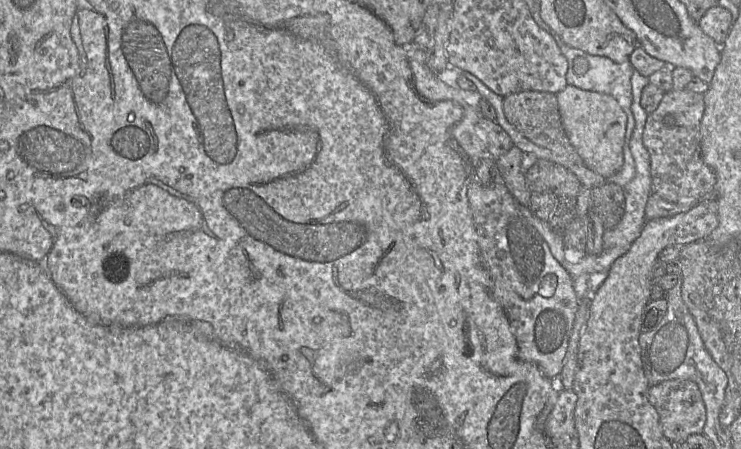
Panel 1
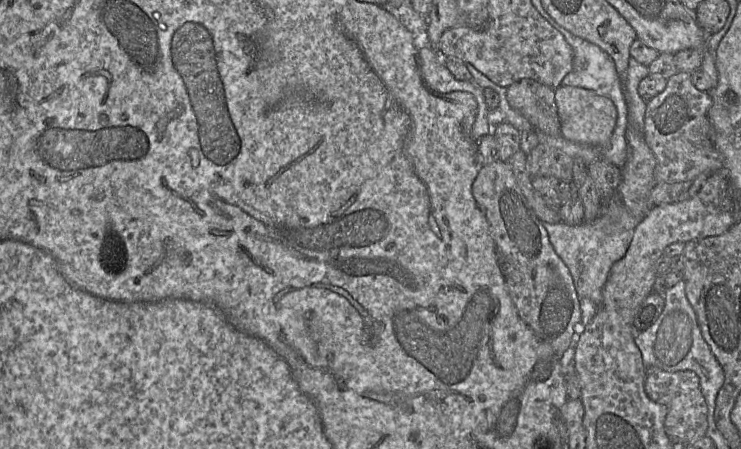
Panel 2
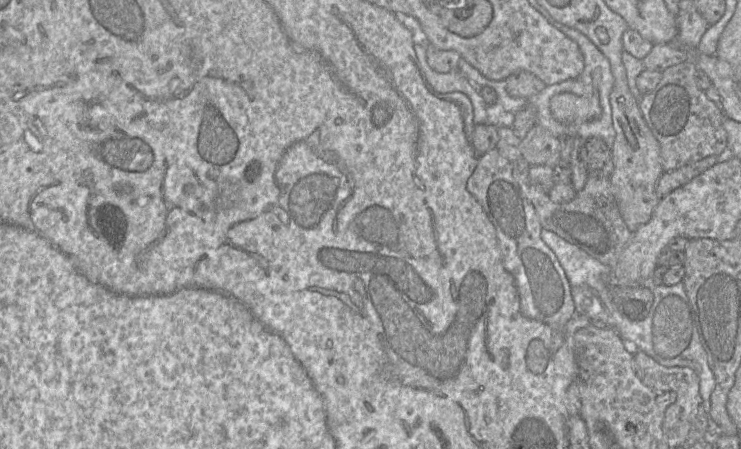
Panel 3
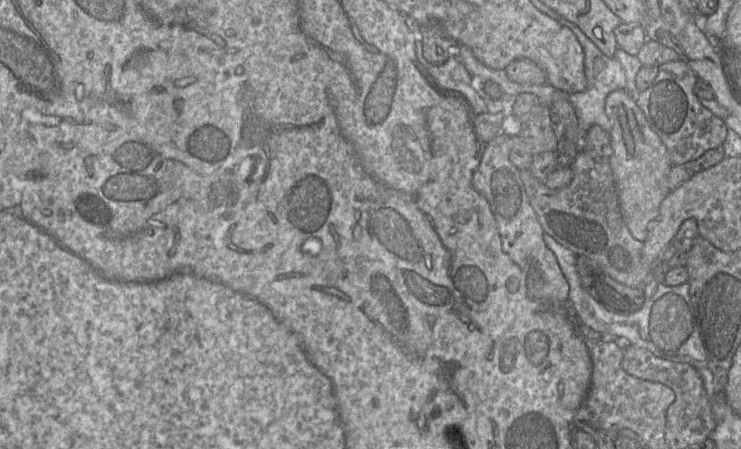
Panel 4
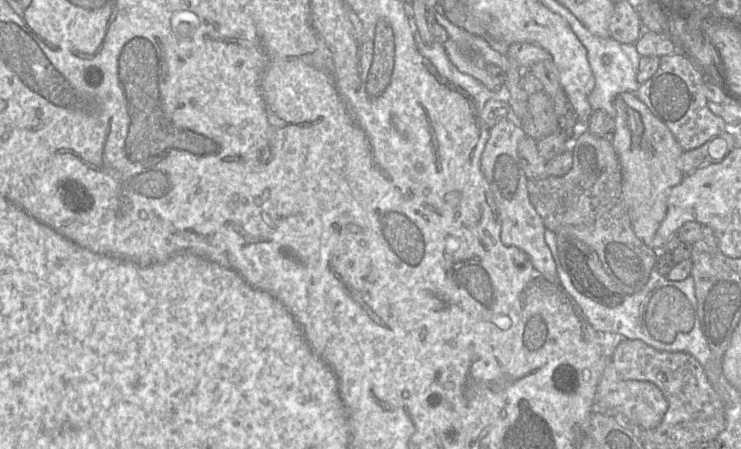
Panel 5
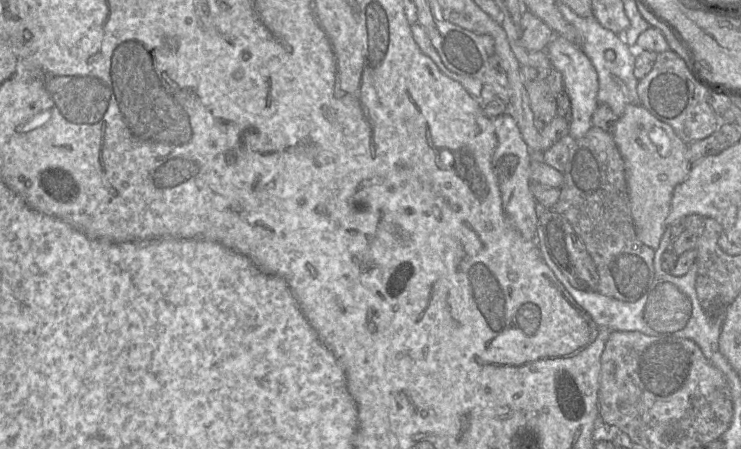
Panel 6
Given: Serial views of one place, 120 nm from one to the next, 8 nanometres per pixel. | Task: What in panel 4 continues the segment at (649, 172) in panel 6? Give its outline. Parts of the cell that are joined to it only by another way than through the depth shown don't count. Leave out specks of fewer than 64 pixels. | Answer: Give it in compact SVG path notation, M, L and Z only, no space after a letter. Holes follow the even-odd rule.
M626 89L611 92L606 98L605 110L612 122L610 167L622 218L631 235L644 242L649 226L659 214L661 202L671 191L667 185L667 176L672 167L670 156L665 144L637 105L634 94Z

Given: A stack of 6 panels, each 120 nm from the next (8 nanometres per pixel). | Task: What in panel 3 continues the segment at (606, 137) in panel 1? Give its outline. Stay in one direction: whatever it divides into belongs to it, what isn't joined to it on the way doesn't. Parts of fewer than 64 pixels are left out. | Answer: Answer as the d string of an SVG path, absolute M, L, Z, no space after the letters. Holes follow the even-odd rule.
M570 92L556 94L550 101L553 117L562 124L578 124L597 119L602 108L598 96L584 97Z

